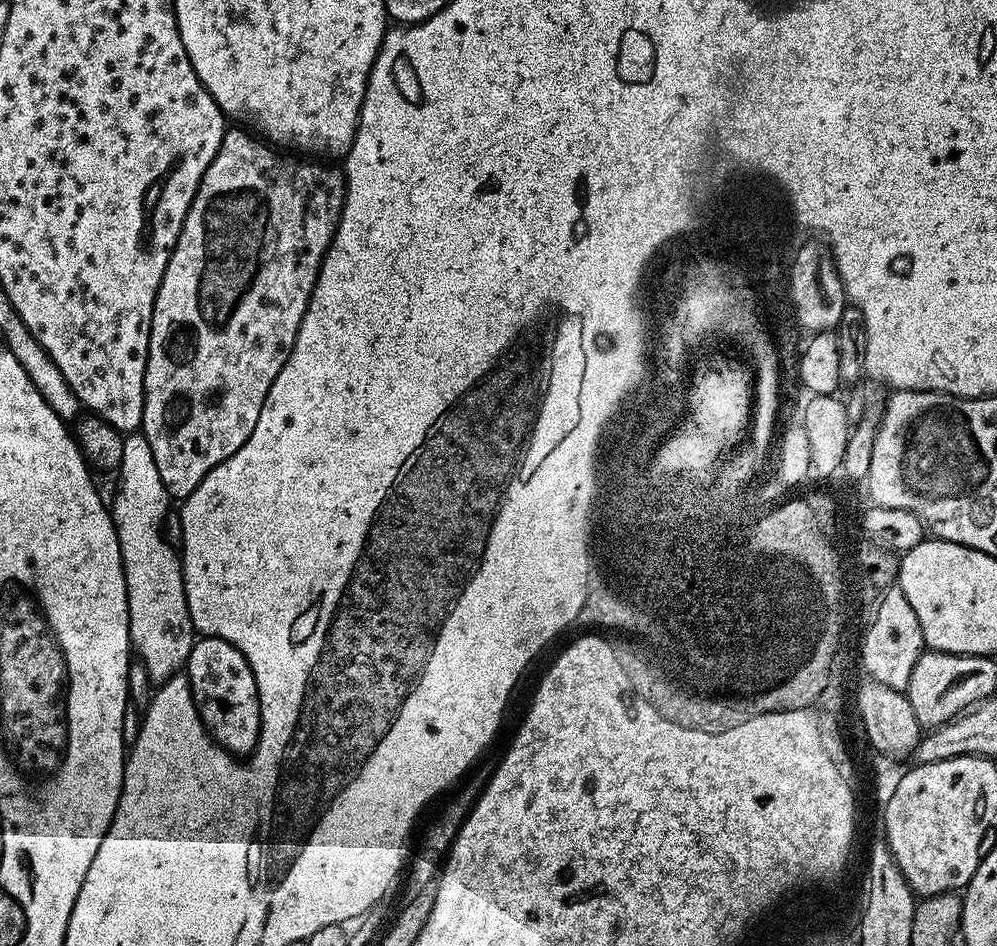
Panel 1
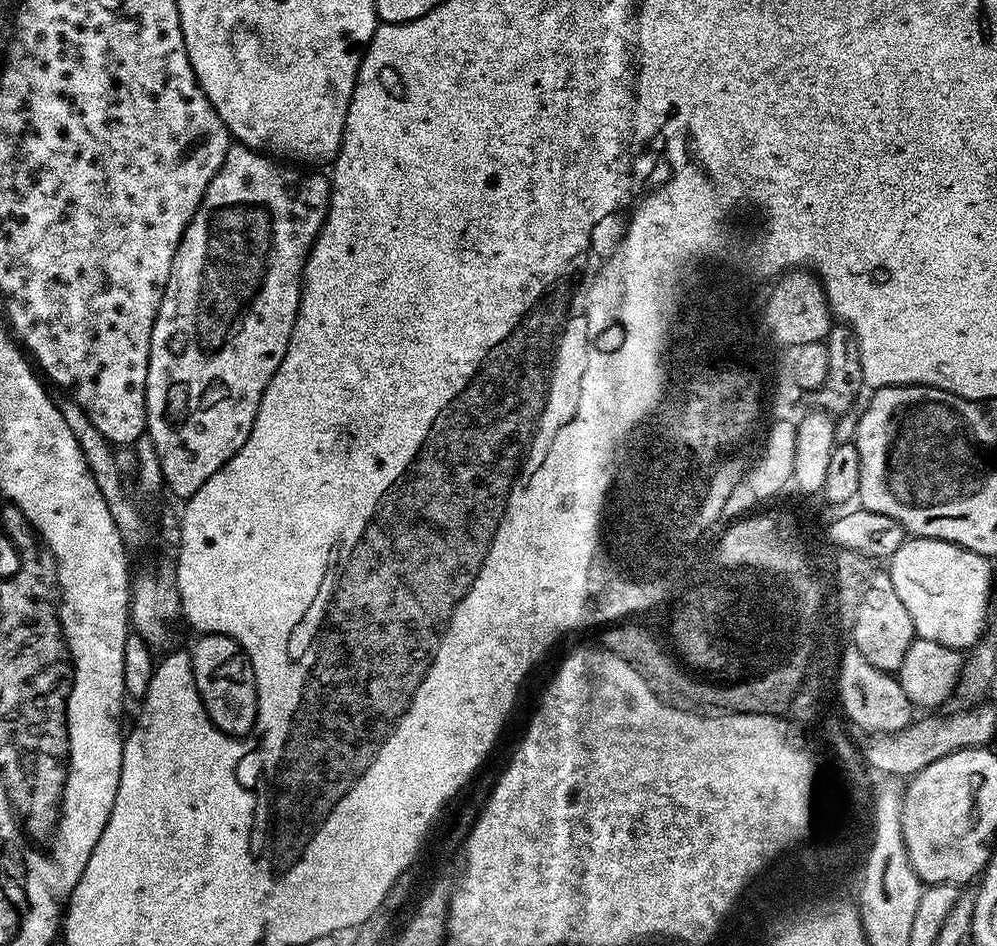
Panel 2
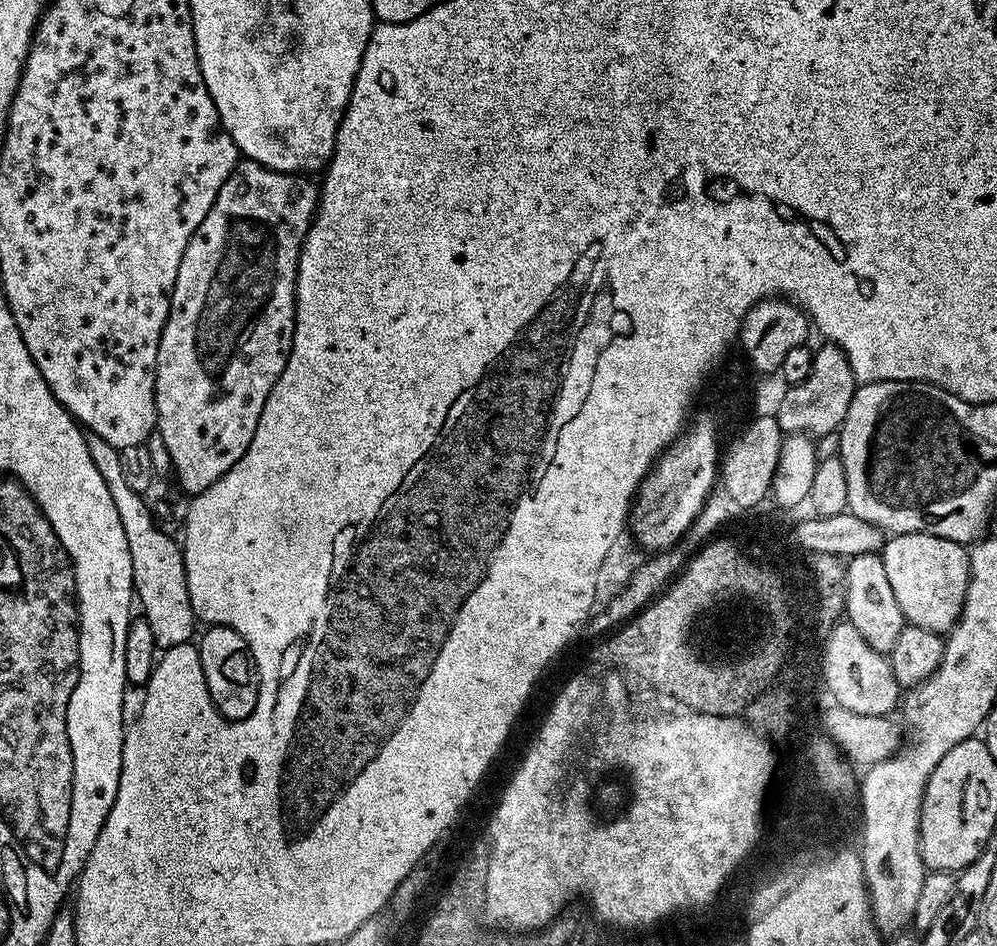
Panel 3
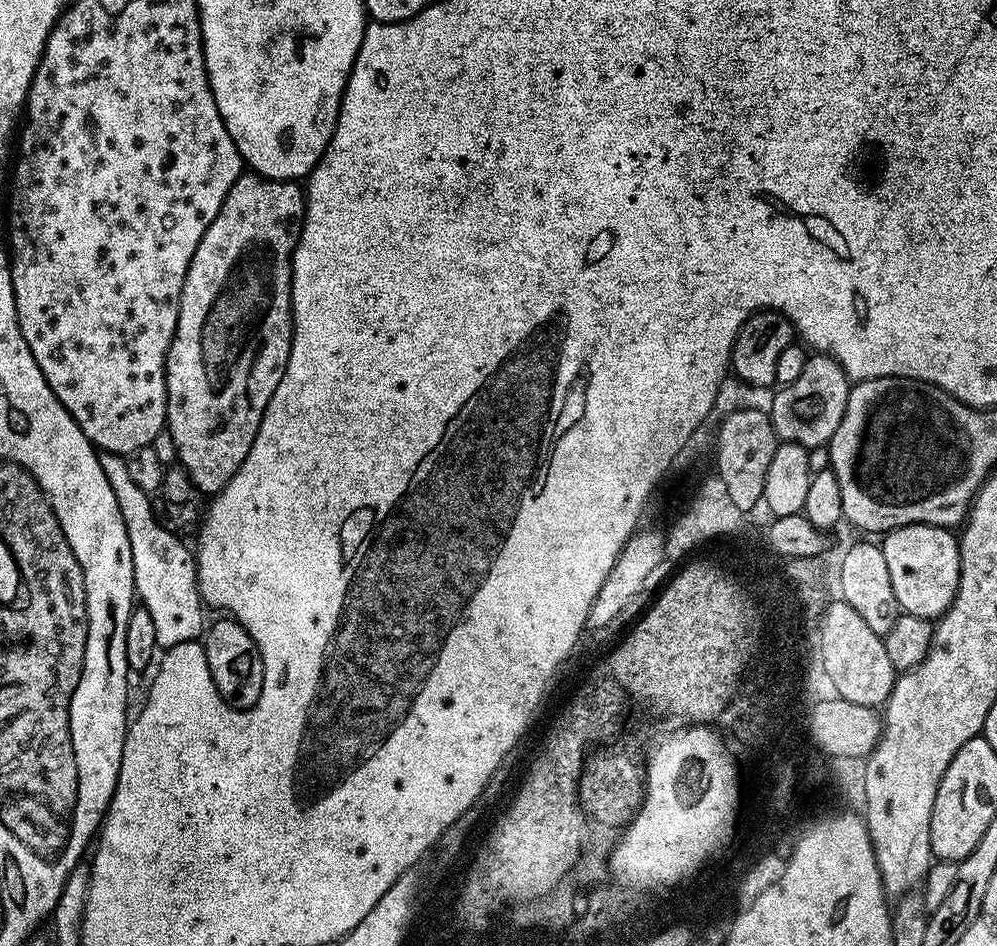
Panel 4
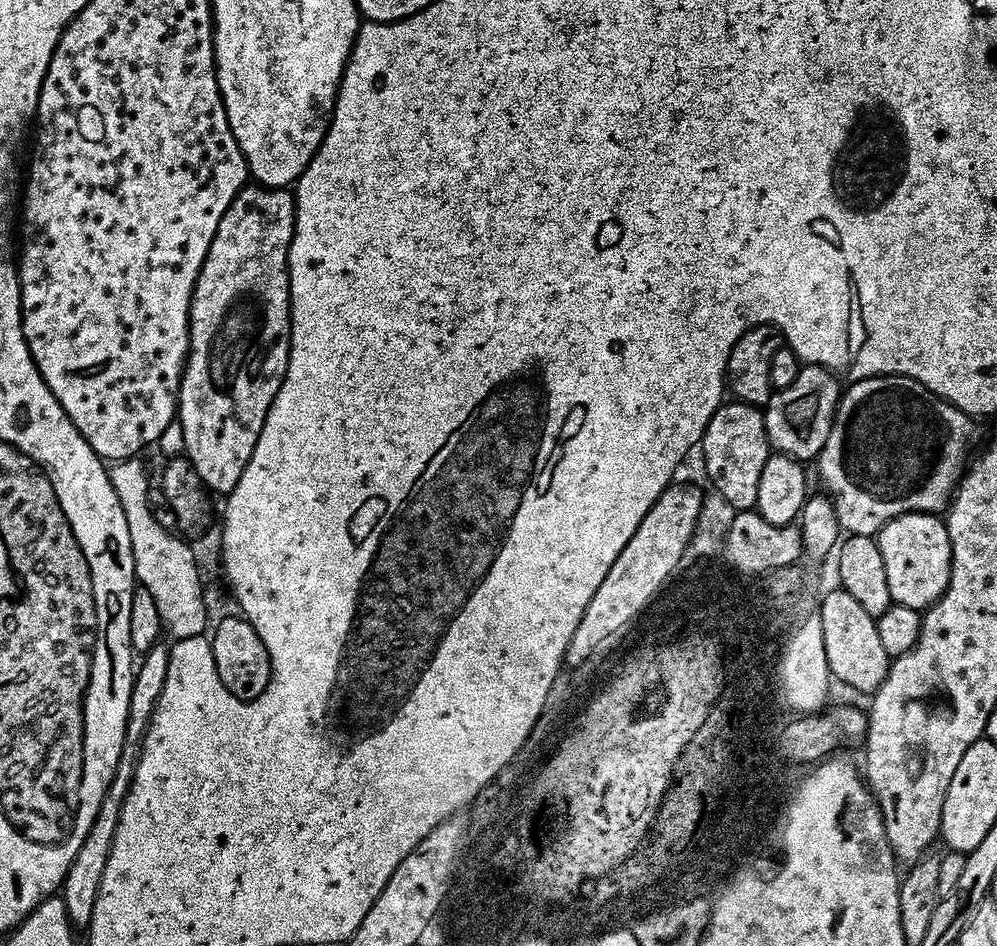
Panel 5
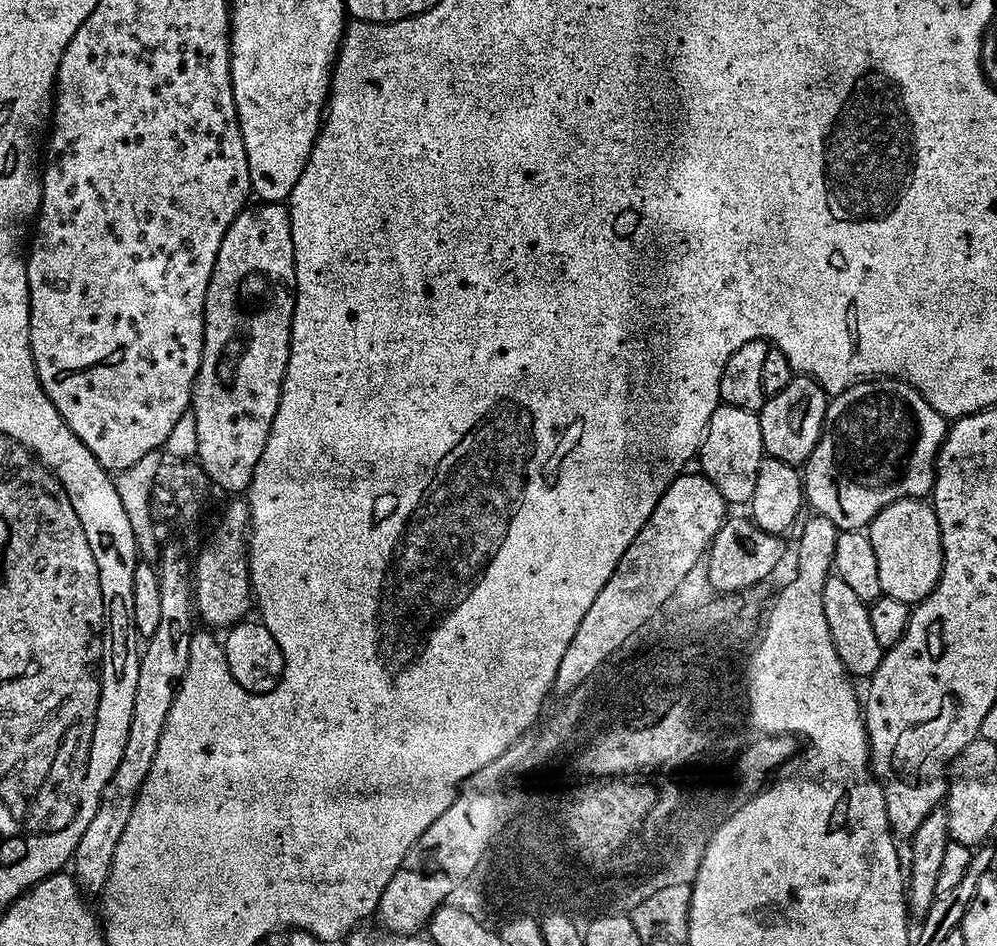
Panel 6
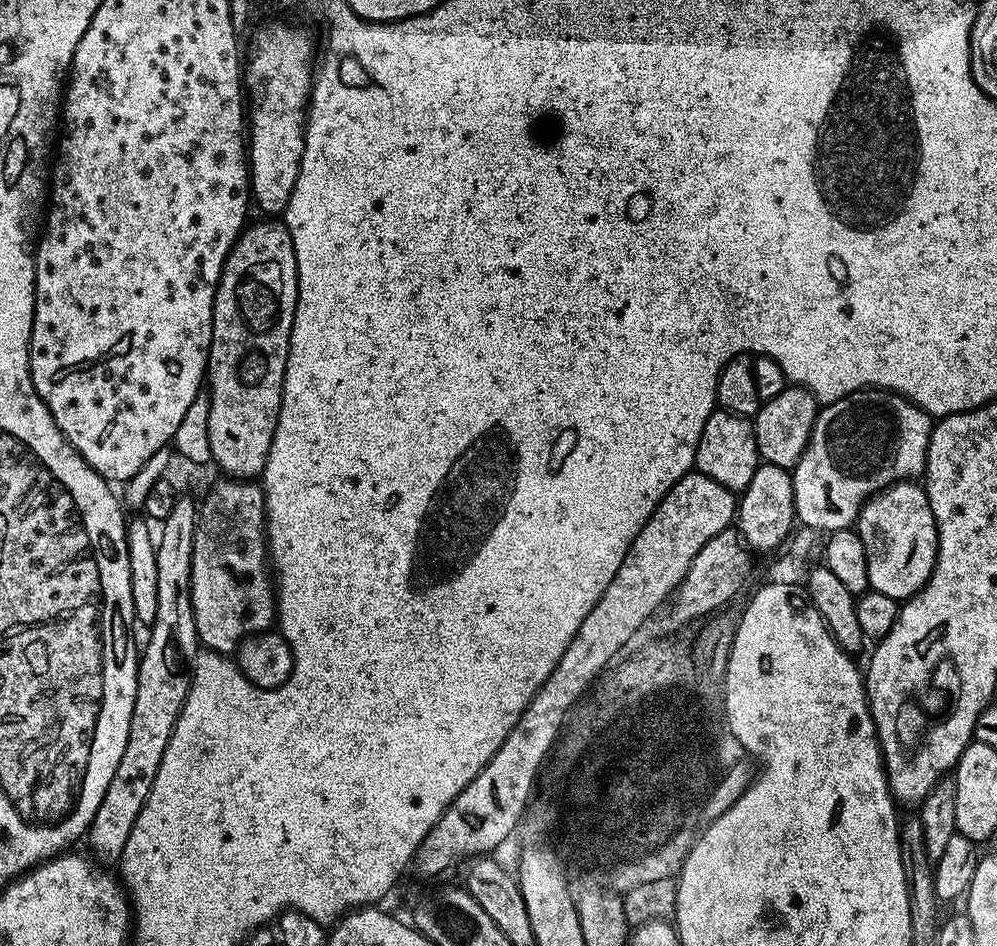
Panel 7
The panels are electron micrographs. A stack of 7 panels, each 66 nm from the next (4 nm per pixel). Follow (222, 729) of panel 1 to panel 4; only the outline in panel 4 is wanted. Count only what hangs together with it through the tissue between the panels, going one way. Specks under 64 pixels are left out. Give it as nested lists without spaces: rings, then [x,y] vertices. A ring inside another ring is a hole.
[[[220,618],[207,625],[202,636],[206,650],[206,662],[210,666],[210,678],[214,678],[214,686],[218,686],[218,694],[233,708],[249,708],[258,702],[264,685],[264,667],[262,654],[254,642],[254,638],[234,619]]]

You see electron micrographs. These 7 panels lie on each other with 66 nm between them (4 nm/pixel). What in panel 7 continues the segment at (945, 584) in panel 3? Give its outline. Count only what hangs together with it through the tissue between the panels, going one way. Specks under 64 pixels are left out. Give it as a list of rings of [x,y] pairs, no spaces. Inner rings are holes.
[[[916,482],[892,484],[883,492],[864,501],[860,515],[856,518],[854,531],[862,538],[862,546],[866,550],[866,566],[868,567],[868,586],[871,591],[881,592],[898,602],[919,592],[921,586],[930,578],[936,565],[936,523],[930,510],[928,495]]]

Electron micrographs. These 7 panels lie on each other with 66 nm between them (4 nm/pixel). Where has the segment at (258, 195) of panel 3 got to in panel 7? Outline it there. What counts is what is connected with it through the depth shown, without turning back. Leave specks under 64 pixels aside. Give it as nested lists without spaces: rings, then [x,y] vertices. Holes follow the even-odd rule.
[[[264,218],[261,224],[249,223],[244,231],[236,237],[228,252],[224,263],[224,269],[220,275],[220,281],[216,287],[214,298],[214,318],[212,319],[212,341],[208,351],[208,370],[206,373],[206,393],[209,400],[209,446],[212,455],[211,463],[221,468],[223,475],[231,479],[257,479],[266,466],[266,458],[270,454],[270,442],[274,438],[274,430],[278,426],[278,414],[282,402],[282,390],[284,389],[284,375],[286,374],[286,362],[288,361],[288,343],[294,326],[294,314],[296,313],[296,299],[298,298],[298,278],[296,277],[296,259],[294,258],[294,242],[290,238],[287,228],[283,223],[276,224],[272,218]]]

